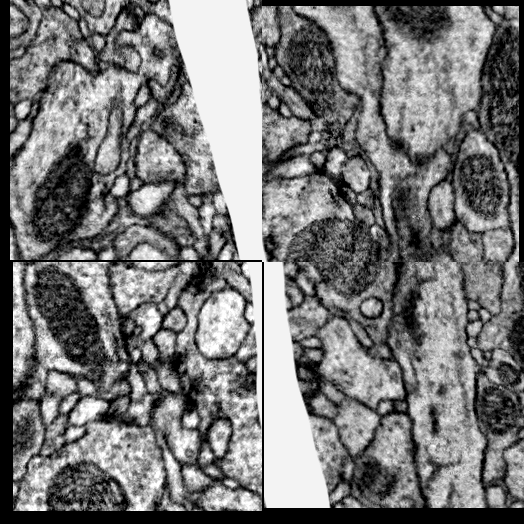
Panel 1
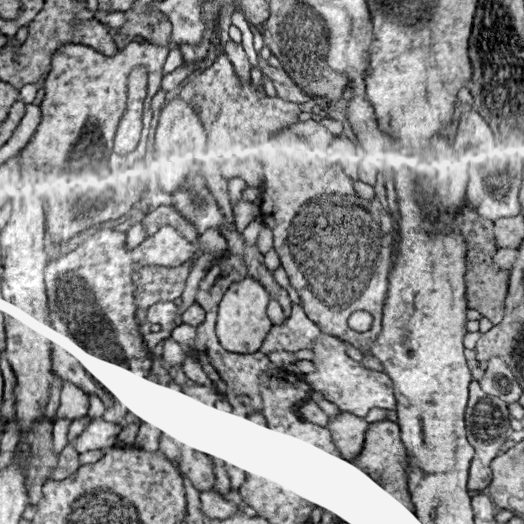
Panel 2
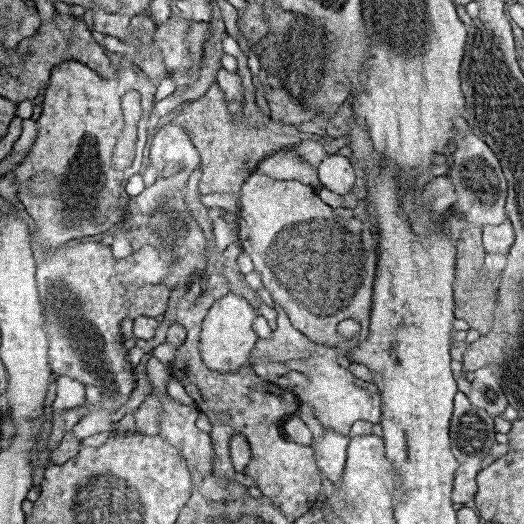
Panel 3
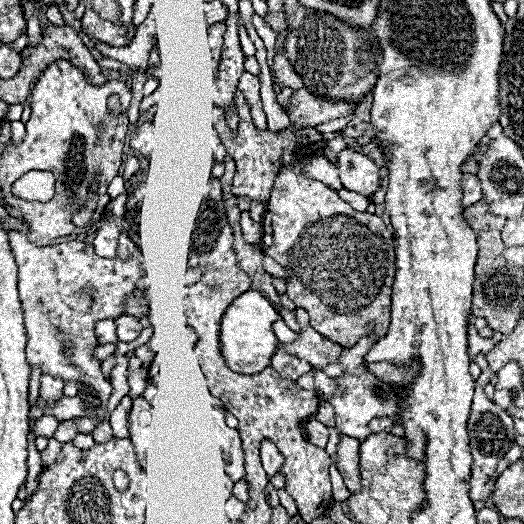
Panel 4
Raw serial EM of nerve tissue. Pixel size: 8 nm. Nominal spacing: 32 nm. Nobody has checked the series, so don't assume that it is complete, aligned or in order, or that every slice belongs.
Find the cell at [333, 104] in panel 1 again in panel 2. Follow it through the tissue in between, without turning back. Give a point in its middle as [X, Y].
[296, 36]

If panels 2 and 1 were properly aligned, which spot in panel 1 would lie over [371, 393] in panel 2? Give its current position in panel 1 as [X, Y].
[382, 383]

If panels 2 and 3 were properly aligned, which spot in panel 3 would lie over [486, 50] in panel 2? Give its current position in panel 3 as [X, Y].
[476, 81]

